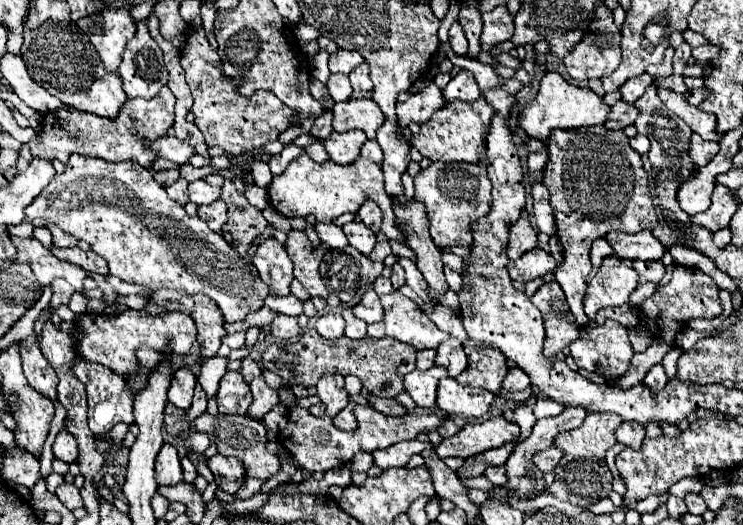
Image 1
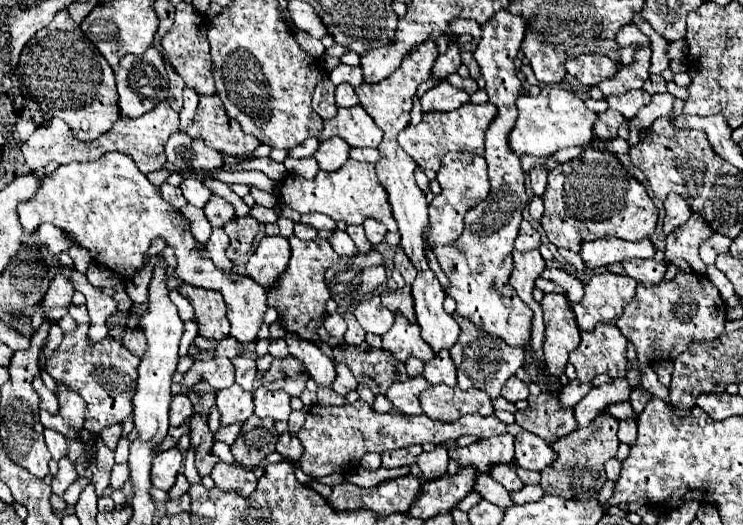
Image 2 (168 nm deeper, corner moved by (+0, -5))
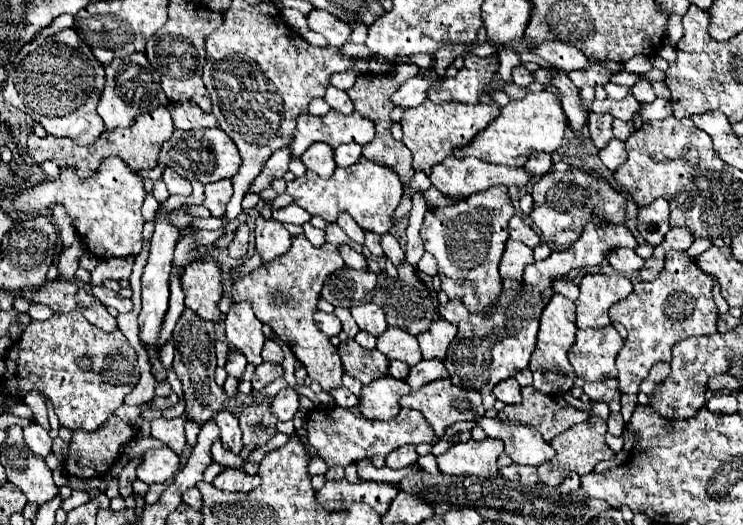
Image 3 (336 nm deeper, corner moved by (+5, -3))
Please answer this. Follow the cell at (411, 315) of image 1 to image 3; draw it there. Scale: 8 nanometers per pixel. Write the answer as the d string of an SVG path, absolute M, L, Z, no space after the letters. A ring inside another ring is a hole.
M388 326L388 330L378 336L376 348L388 360L400 360L400 362L406 362L410 366L414 366L422 360L416 336L402 332L400 328L394 328L394 326Z

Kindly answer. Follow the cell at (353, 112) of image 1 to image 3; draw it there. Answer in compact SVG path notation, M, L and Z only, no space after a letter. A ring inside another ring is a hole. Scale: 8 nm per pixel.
M330 110L324 116L302 114L296 126L296 138L292 140L290 148L294 156L302 156L304 150L314 142L326 142L332 148L338 148L340 144L348 142L358 142L364 146L372 140L374 140L372 120L364 118L358 112L346 116L336 110Z

